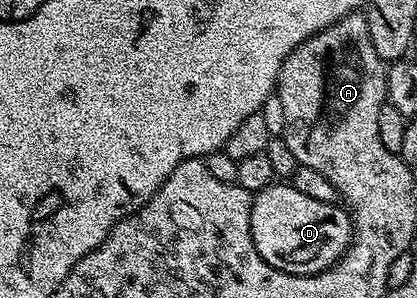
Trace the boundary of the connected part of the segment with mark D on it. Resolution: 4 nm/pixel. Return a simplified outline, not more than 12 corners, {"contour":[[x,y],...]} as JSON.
{"contour":[[273,184],[253,197],[258,256],[320,274],[354,237],[343,205]]}

